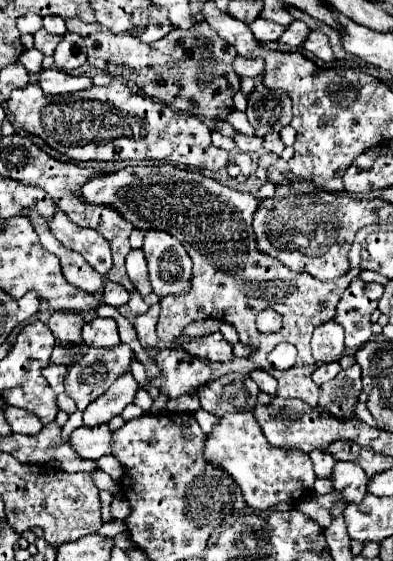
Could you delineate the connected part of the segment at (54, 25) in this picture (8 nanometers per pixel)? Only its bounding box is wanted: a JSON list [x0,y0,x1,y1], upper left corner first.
[46,17,66,35]

